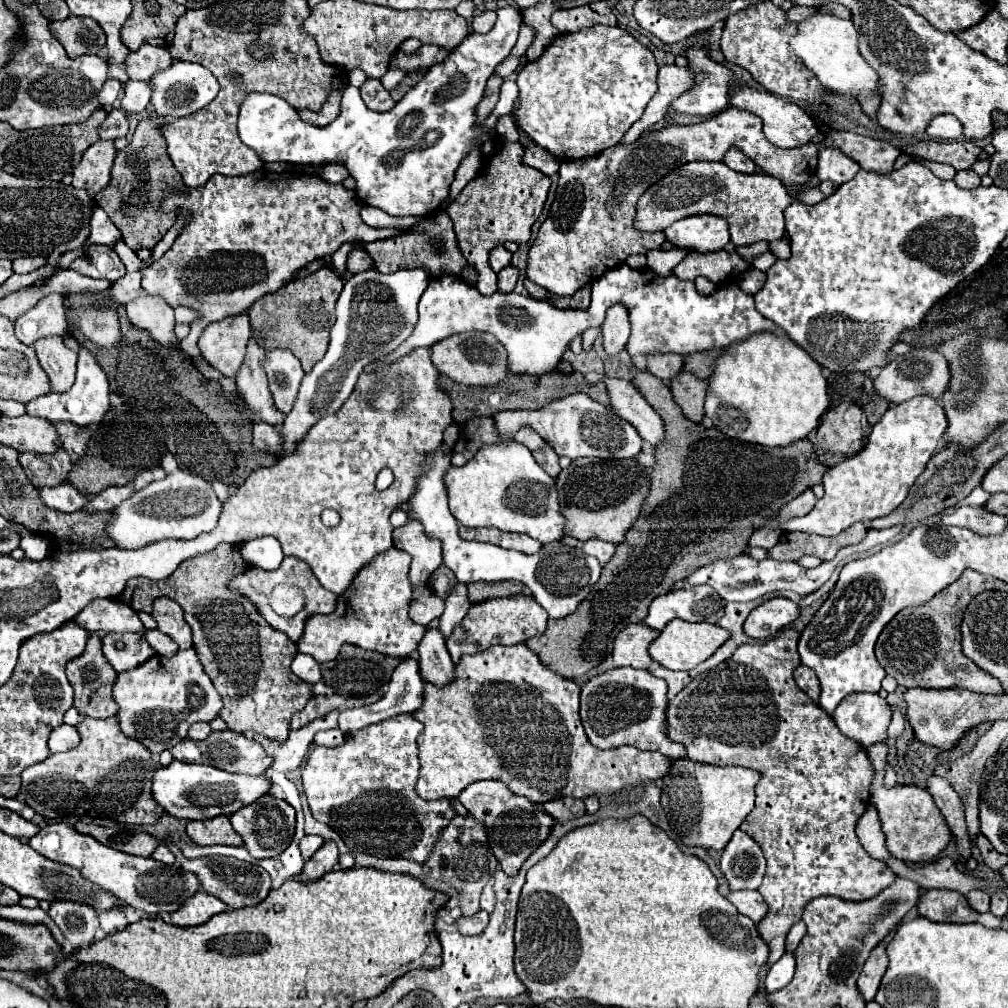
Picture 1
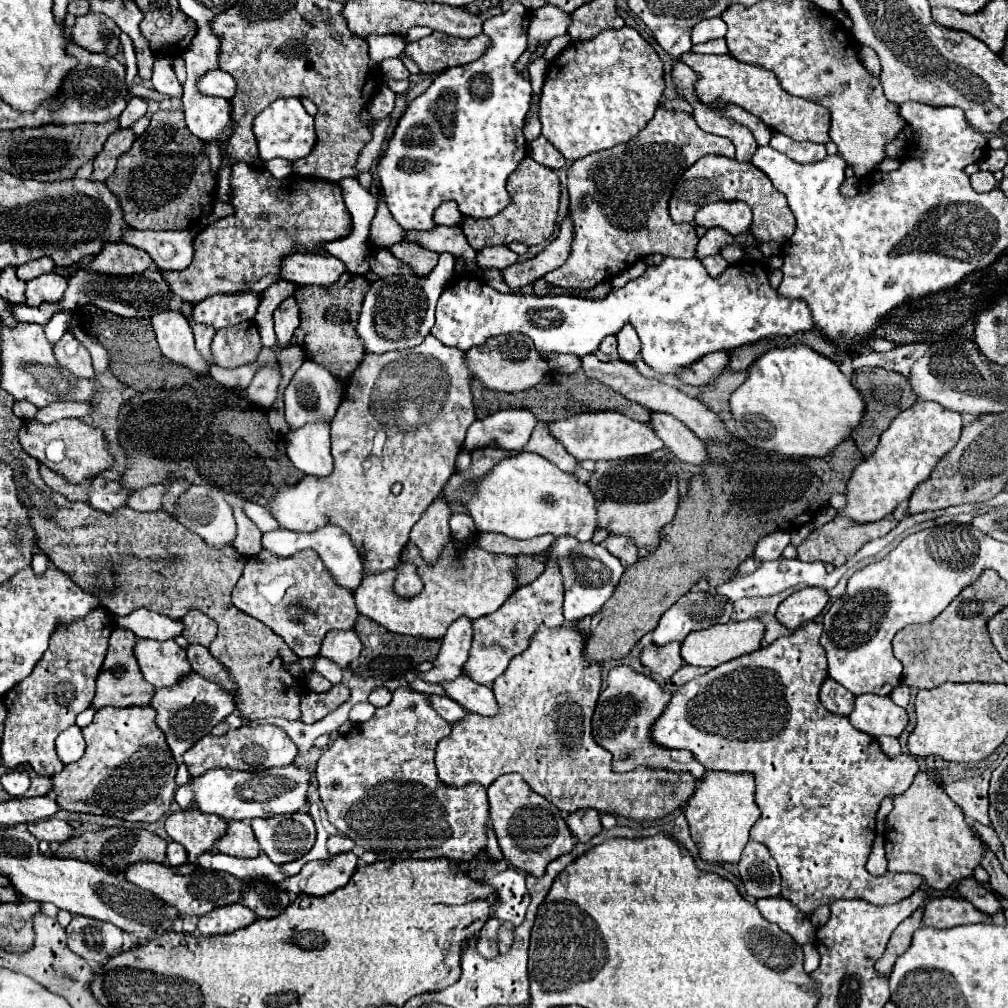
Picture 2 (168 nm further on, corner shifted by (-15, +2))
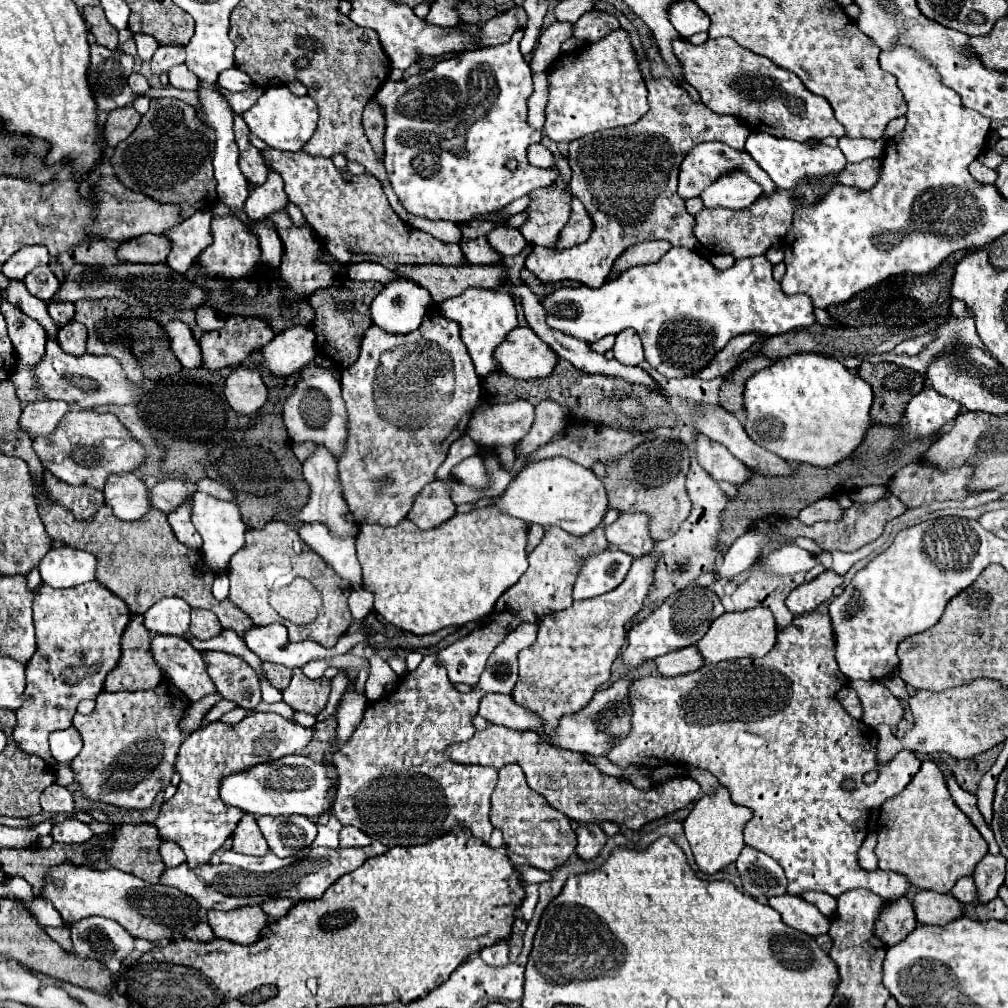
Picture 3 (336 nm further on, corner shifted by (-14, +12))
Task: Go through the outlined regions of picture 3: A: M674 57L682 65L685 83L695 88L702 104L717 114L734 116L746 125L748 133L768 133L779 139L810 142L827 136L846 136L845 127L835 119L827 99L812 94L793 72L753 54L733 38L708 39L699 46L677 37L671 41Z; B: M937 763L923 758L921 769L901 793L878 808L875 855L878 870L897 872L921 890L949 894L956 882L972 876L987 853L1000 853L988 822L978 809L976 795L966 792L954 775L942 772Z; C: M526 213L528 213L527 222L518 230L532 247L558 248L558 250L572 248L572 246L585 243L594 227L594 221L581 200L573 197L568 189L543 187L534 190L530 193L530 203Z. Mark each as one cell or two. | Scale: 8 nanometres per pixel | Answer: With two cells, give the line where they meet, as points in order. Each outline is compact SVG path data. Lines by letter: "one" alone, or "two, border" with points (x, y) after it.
A: one
B: two, border (946, 775), (945, 782), (950, 798), (979, 832), (987, 844), (988, 852)
C: two, border (573, 197), (570, 200), (568, 220), (558, 235), (557, 247)

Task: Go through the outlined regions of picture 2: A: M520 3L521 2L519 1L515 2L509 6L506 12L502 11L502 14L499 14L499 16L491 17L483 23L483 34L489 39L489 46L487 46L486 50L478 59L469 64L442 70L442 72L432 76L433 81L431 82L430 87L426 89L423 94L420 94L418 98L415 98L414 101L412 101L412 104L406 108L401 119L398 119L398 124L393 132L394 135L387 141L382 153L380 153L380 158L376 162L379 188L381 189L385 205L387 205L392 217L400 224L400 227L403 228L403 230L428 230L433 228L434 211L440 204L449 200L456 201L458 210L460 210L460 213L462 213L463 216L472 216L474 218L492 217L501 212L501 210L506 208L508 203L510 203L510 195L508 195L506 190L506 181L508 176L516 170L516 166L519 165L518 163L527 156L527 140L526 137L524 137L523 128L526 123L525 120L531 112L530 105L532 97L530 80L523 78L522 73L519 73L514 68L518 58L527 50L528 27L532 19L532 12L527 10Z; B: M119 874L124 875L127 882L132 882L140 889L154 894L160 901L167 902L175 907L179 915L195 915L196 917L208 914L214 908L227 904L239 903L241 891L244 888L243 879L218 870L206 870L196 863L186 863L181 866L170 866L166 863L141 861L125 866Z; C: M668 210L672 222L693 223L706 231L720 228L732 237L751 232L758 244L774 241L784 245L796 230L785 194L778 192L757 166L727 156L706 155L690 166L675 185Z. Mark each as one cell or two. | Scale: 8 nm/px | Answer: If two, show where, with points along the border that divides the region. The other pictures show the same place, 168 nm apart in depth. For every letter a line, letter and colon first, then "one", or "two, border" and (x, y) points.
A: one
B: one
C: two, border (693, 222), (693, 216), (708, 203), (738, 200), (743, 201), (751, 212), (749, 231)

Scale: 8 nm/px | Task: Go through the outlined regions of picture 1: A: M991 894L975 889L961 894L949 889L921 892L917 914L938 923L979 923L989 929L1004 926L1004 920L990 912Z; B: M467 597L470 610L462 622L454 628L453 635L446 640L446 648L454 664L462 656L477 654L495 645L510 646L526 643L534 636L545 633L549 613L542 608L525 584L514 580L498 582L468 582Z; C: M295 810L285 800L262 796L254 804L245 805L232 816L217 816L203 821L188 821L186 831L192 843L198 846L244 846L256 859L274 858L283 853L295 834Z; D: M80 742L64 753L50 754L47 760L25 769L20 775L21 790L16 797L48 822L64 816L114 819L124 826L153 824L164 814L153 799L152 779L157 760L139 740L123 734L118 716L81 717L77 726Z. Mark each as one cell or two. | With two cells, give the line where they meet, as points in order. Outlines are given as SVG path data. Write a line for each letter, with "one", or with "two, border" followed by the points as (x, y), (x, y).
A: two, border (964, 894), (966, 901), (975, 910), (980, 912), (989, 911)
B: two, border (531, 595), (517, 593), (514, 595), (492, 597), (470, 605)
C: two, border (230, 817), (230, 825), (241, 838), (244, 845)
D: one

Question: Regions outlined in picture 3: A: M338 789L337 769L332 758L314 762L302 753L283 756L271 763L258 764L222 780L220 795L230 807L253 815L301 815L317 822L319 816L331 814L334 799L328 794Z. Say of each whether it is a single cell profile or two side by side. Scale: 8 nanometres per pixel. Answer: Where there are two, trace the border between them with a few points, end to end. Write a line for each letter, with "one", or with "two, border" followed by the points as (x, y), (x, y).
A: one

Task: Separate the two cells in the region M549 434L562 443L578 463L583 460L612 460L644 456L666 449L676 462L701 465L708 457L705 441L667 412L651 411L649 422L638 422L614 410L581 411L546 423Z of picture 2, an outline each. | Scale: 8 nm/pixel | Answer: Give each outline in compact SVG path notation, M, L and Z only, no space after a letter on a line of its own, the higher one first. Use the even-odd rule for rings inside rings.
M614 410L581 411L546 423L549 434L562 443L578 463L583 460L612 460L644 456L665 449L663 442L645 422Z
M651 411L647 423L656 436L663 442L668 454L676 462L701 465L708 457L705 441L698 438L688 426L667 412Z

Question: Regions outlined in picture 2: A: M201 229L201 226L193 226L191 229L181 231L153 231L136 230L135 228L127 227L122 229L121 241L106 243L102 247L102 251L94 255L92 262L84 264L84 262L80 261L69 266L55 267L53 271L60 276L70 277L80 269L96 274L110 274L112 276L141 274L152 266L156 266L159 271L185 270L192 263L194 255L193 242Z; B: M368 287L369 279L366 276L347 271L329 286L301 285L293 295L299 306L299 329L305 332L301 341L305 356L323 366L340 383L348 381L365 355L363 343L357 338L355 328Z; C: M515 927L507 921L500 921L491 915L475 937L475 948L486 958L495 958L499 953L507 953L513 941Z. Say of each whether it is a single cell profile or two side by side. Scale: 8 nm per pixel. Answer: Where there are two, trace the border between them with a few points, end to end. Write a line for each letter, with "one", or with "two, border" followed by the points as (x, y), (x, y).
A: two, border (120, 241), (143, 249), (154, 265)
B: one
C: two, border (501, 921), (496, 931), (495, 939), (499, 952)

